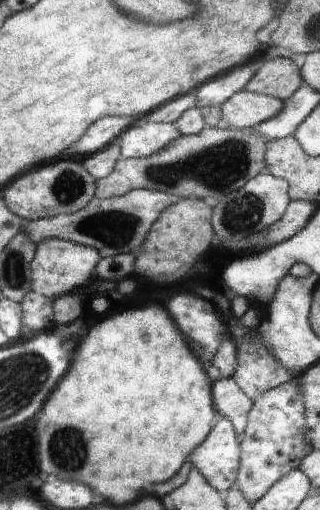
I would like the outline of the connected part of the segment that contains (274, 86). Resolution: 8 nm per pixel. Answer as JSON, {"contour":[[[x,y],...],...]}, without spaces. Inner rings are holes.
{"contour":[[[275,57],[260,64],[257,73],[244,89],[286,101],[304,82],[301,68],[293,60],[287,57]]]}

